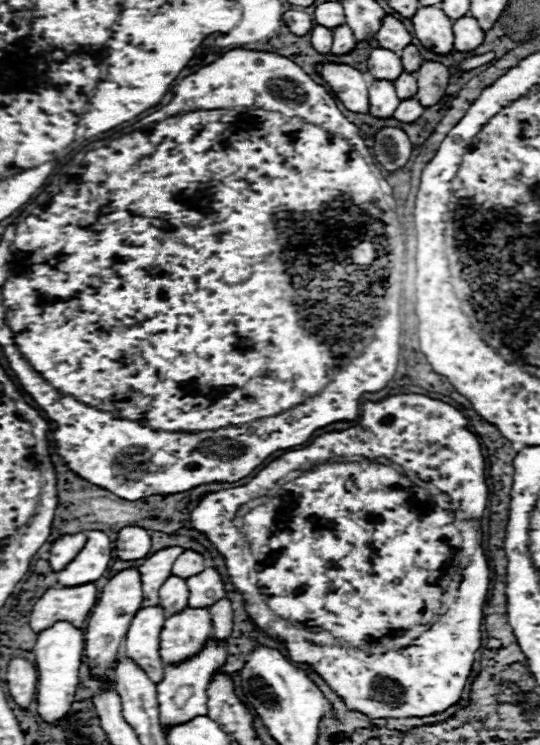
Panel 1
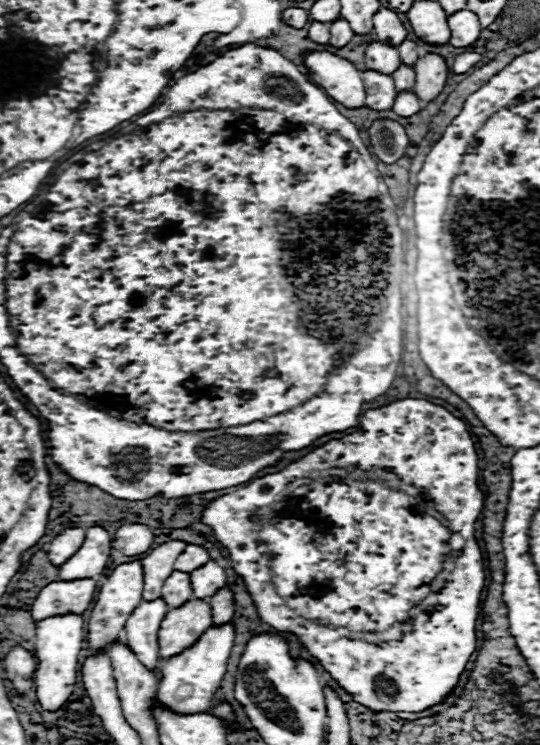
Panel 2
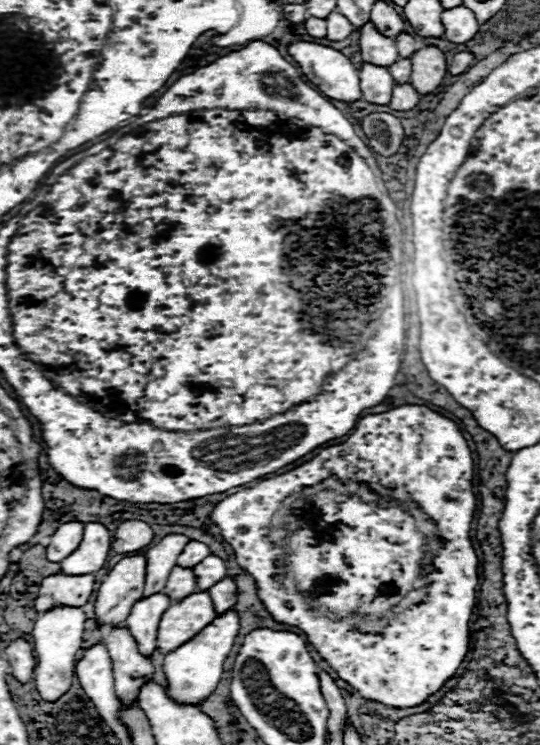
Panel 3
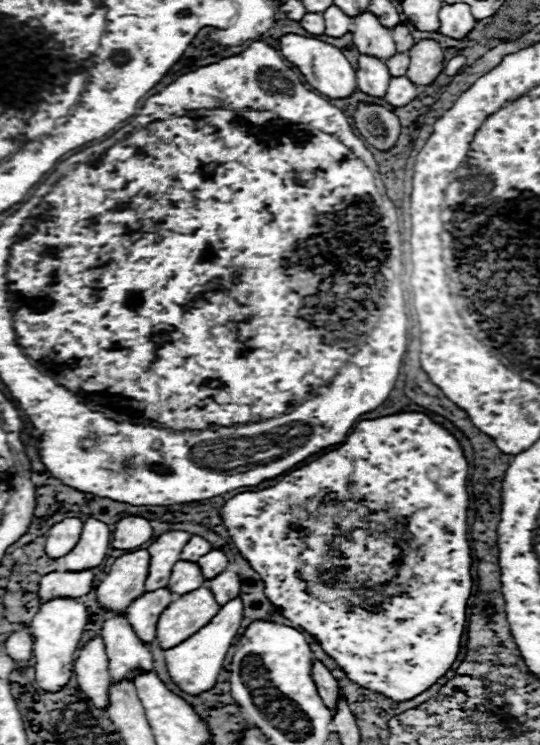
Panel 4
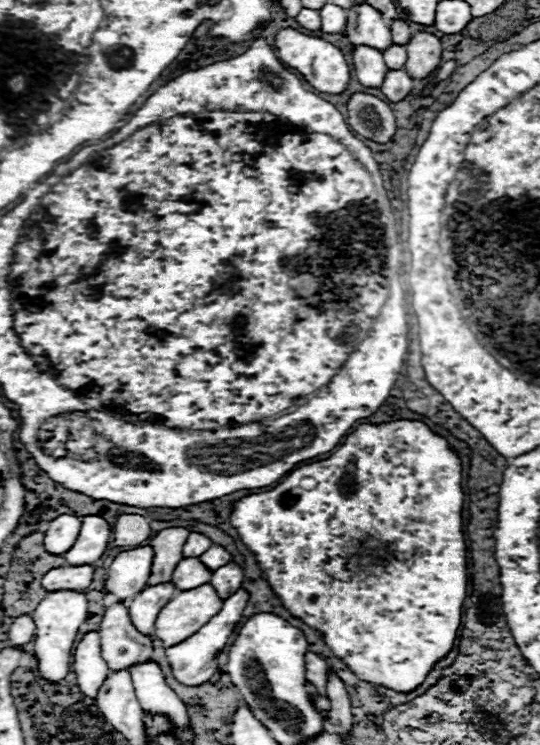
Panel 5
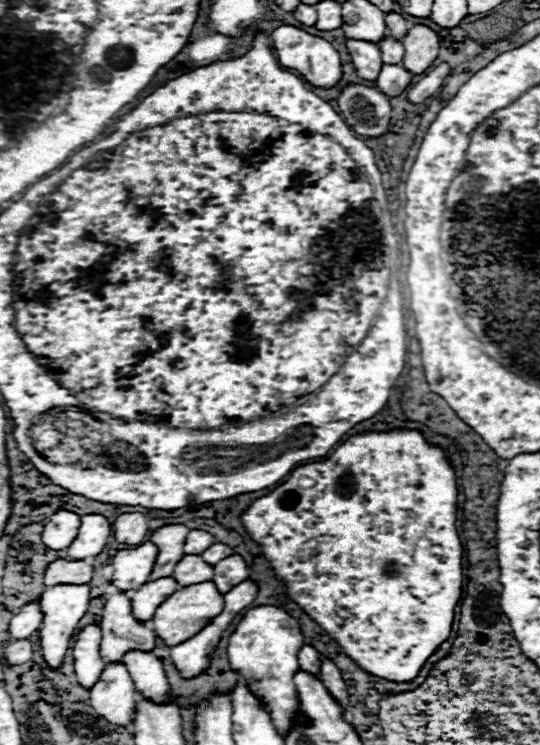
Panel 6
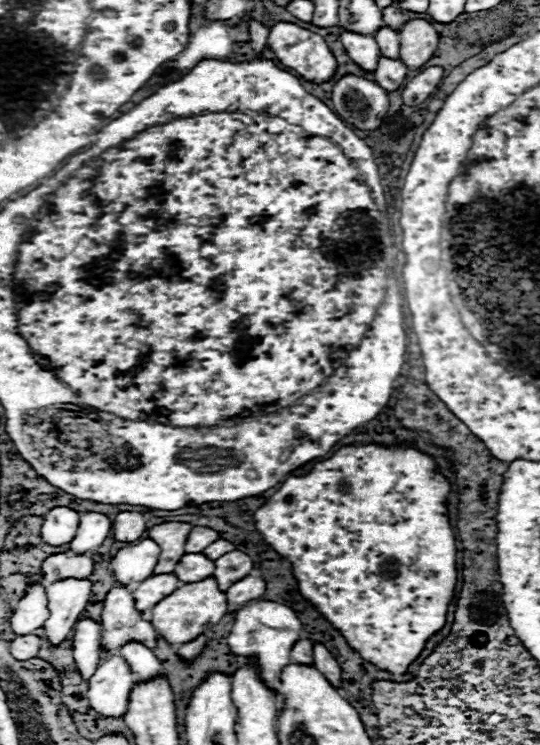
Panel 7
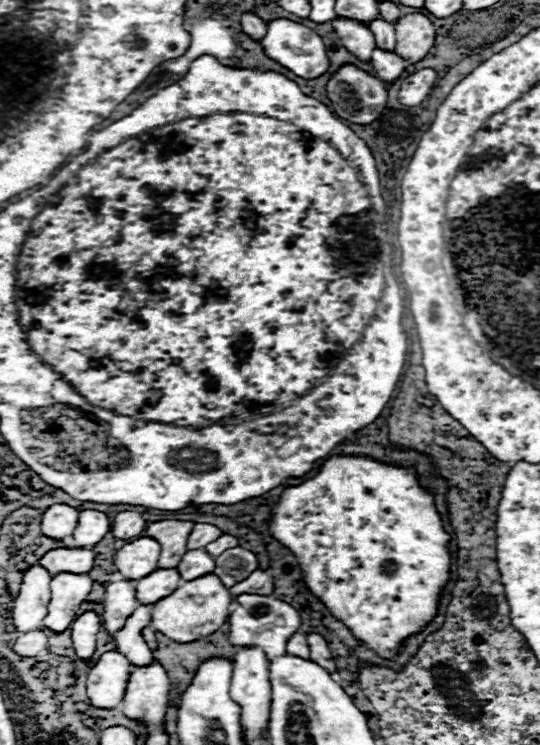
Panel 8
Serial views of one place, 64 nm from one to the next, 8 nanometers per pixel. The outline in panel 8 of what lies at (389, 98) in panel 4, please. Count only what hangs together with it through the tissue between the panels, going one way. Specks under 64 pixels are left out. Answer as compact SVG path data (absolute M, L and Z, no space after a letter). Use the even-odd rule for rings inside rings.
M374 50L372 54L372 66L374 66L374 72L376 76L384 82L384 84L390 84L394 80L400 78L400 74L406 70L406 62L404 58L400 58L398 54L394 52L384 52L384 50Z

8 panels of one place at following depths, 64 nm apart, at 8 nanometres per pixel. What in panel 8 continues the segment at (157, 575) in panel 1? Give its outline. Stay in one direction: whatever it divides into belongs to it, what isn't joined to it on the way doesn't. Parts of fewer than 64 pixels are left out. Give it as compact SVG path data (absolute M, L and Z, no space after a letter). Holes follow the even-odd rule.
M160 520L148 524L144 534L154 538L162 546L158 568L178 566L182 554L186 554L186 540L188 534L192 532L192 526L194 526L192 522L184 522L184 520Z

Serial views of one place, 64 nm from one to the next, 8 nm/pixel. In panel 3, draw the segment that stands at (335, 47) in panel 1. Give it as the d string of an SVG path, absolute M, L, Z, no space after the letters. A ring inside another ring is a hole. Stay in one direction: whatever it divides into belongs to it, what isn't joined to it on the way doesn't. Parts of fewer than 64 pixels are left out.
M332 12L328 18L328 40L334 40L334 42L340 42L344 38L348 38L352 34L352 24L348 22L348 18L344 18L340 12Z

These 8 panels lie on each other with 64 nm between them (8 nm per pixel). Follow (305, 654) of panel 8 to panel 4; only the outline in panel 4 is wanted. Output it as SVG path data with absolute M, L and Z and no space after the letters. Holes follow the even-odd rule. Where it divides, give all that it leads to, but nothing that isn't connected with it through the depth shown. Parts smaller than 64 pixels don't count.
M314 662L312 666L312 674L314 674L314 682L318 686L318 694L322 698L322 702L326 702L326 706L336 712L336 702L338 702L338 682L336 678L330 674L330 670L322 664L322 662Z

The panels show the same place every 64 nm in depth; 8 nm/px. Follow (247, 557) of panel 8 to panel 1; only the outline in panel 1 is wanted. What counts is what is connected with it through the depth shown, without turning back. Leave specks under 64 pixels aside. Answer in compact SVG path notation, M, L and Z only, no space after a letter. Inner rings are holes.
M228 598L218 600L212 608L212 634L216 640L230 640L232 634L232 606Z

